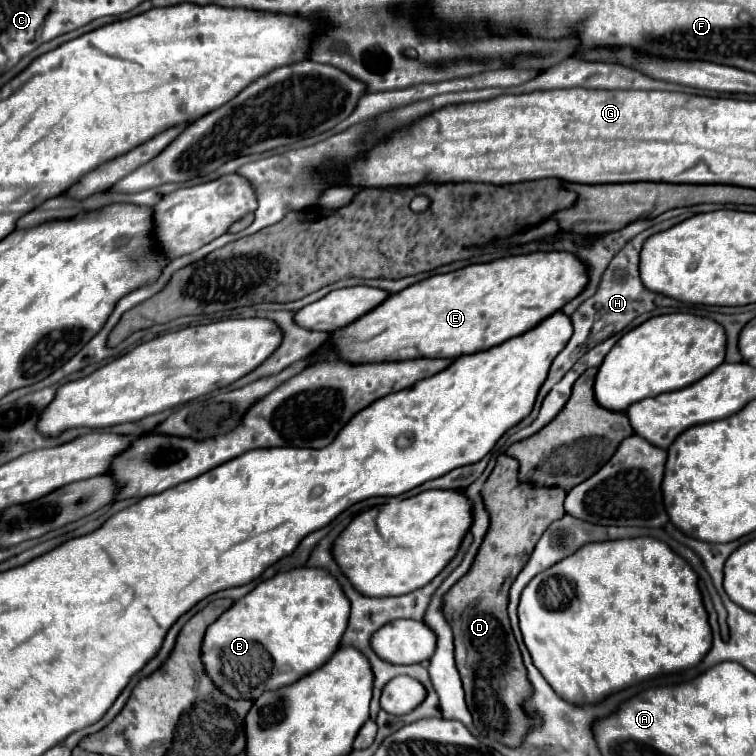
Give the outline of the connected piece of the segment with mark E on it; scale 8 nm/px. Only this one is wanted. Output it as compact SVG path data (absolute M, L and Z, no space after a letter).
M537 251L529 255L515 255L495 259L491 263L467 265L463 269L431 275L399 293L391 293L381 305L359 317L357 321L335 329L329 337L341 333L341 353L337 357L325 357L325 361L409 361L413 357L453 359L459 355L471 355L503 341L525 333L541 319L559 311L567 301L581 293L587 283L585 265L571 253Z

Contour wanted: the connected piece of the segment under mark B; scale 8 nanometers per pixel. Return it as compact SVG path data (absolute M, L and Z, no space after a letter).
M299 567L287 573L279 573L267 581L261 581L251 593L235 601L203 637L201 661L211 681L233 699L257 701L265 691L277 691L285 685L293 685L301 677L317 671L339 649L339 641L345 633L349 619L349 599L343 595L339 583L323 569Z

